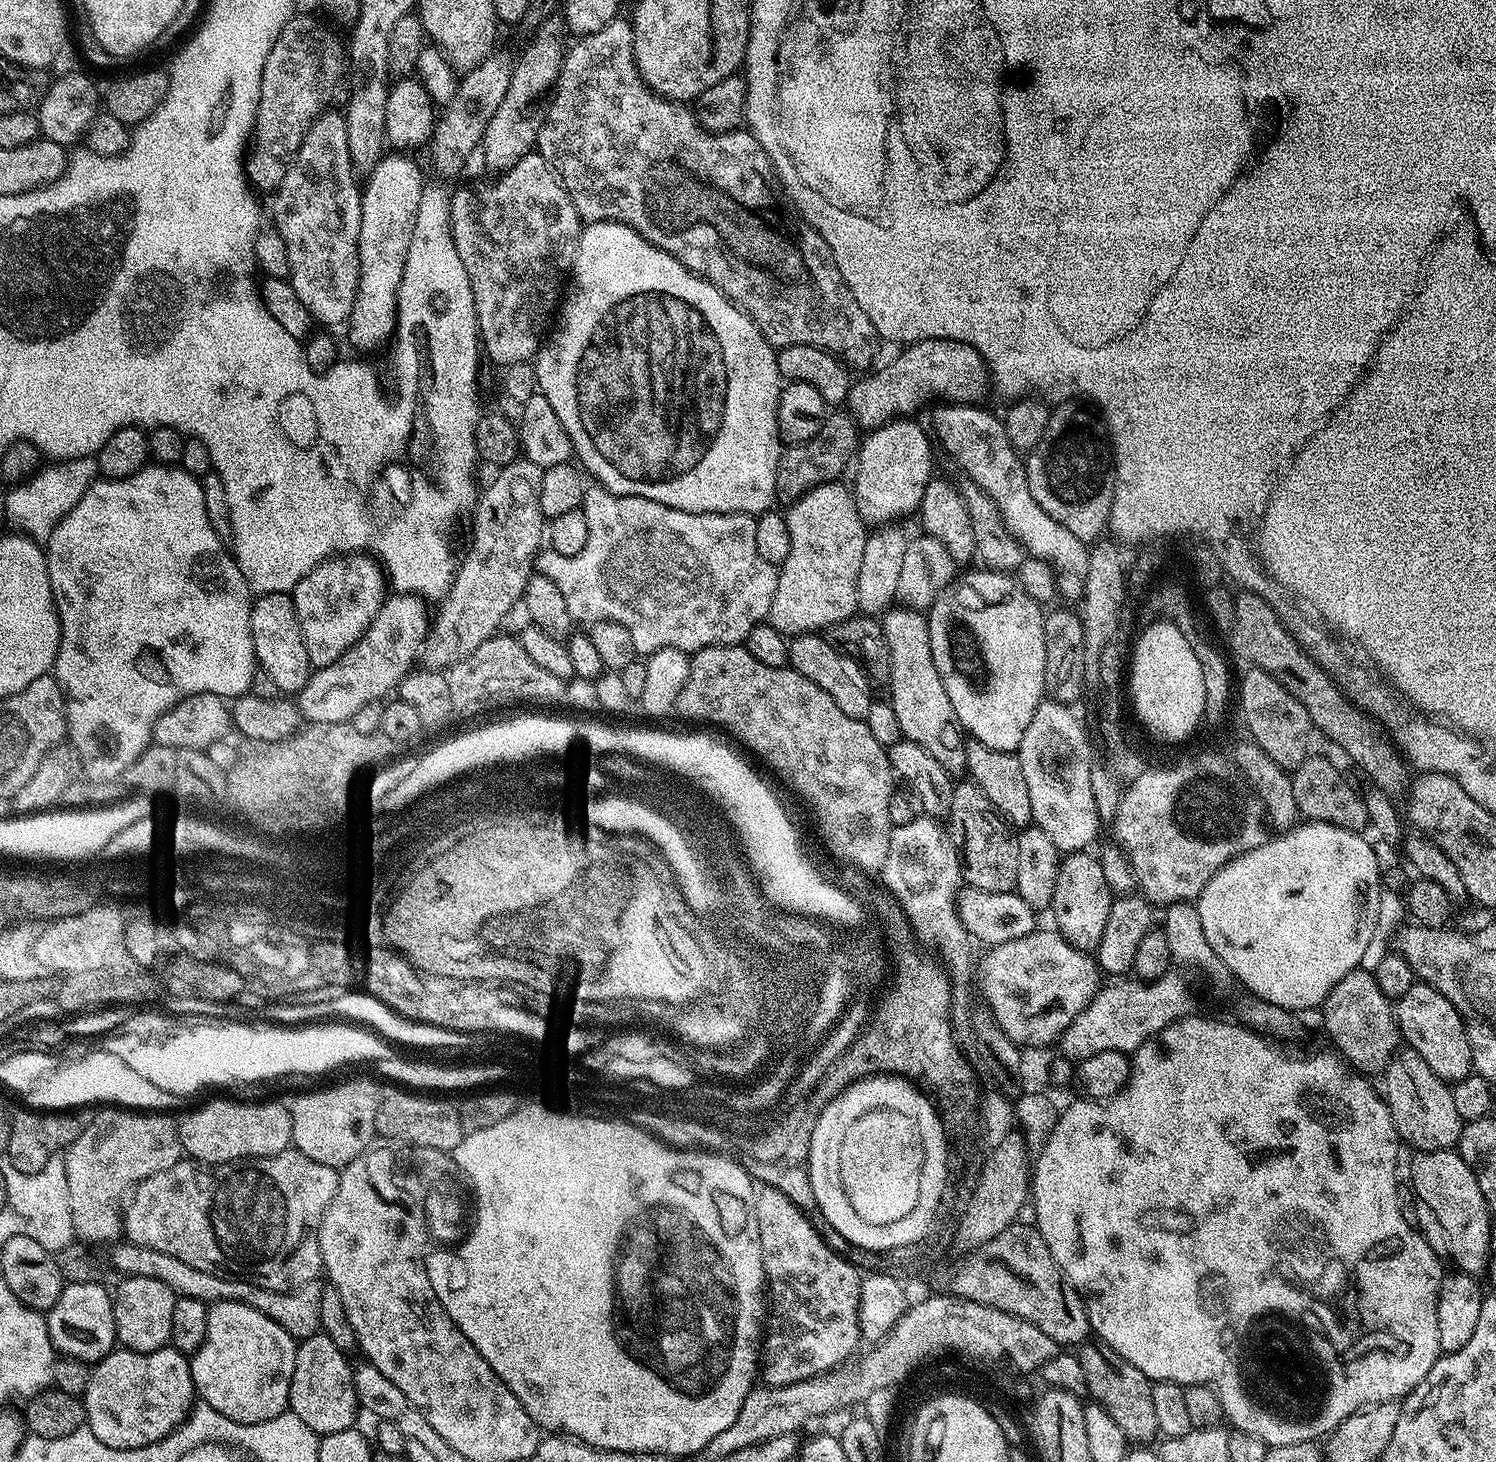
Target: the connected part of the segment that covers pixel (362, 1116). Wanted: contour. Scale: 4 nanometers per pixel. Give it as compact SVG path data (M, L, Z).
M348 1080L333 1088L304 1092L288 1108L292 1119L292 1144L306 1154L306 1158L314 1158L314 1162L322 1162L322 1166L342 1170L369 1147L368 1139L377 1135L376 1115L380 1101L372 1080Z

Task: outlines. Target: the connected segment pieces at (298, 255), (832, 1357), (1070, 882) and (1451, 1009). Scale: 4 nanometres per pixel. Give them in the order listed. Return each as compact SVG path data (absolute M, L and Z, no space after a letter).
M326 112L313 120L294 159L287 165L288 173L279 177L278 187L274 192L276 197L272 200L272 220L276 223L273 224L274 230L280 235L282 242L286 242L288 276L294 294L300 299L302 306L306 306L317 325L343 325L352 312L360 281L358 230L362 222L362 188L359 183L356 185L358 176L352 167L346 142L344 116L341 113Z
M760 1186L756 1189L754 1214L758 1218L758 1238L762 1242L762 1262L767 1291L770 1293L770 1319L760 1354L760 1376L767 1387L792 1385L819 1376L845 1363L860 1344L860 1285L862 1275L848 1260L843 1260L820 1236L805 1211L782 1190Z
M1088 850L1070 852L1061 859L1060 873L1054 882L1054 898L1050 905L1050 913L1056 919L1055 931L1059 932L1063 940L1087 953L1100 947L1114 899L1114 893L1108 885L1109 873L1104 873L1103 866L1090 853Z
M1423 982L1412 984L1410 990L1395 1001L1394 1015L1400 1026L1403 1043L1422 1054L1426 1066L1430 1066L1438 1078L1445 1082L1455 1082L1466 1078L1473 1071L1469 1029L1464 1028L1465 1017L1438 989Z

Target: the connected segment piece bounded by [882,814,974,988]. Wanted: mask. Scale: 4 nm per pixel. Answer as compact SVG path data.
M921 814L914 818L914 822L906 822L906 826L893 827L882 884L904 908L915 935L929 949L940 951L939 959L952 977L952 984L960 984L960 988L964 988L964 980L974 980L974 940L961 922L958 911L958 897L962 891L960 854L953 837L951 840L940 824L943 823L939 819Z

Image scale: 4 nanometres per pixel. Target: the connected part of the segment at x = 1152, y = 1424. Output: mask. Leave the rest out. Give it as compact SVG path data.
M1085 1342L1079 1345L1078 1348L1078 1357L1081 1362L1082 1370L1085 1371L1085 1380L1086 1386L1088 1387L1087 1395L1091 1397L1093 1401L1097 1404L1101 1404L1101 1406L1106 1410L1106 1414L1110 1414L1110 1418L1114 1418L1114 1422L1118 1422L1118 1427L1121 1428L1122 1434L1126 1434L1126 1438L1133 1445L1136 1446L1148 1446L1153 1442L1152 1439L1157 1439L1160 1427L1158 1426L1158 1417L1154 1414L1154 1394L1152 1393L1152 1385L1153 1381L1148 1379L1146 1374L1142 1374L1142 1370L1138 1370L1138 1366L1130 1366L1130 1362L1126 1362L1126 1358L1122 1358L1122 1354L1118 1354L1116 1351L1111 1348L1110 1345L1103 1342L1095 1342L1096 1344L1092 1344L1093 1342Z

